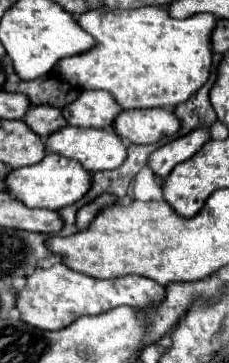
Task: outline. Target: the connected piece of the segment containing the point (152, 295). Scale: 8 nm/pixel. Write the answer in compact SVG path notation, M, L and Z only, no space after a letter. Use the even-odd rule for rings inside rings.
M53 264L51 268L43 270L37 268L31 276L27 276L27 284L23 290L17 292L17 308L21 312L21 320L41 328L41 330L59 330L69 326L83 314L101 314L115 306L145 306L151 300L163 298L163 286L149 278L141 276L121 276L99 280L85 274L77 274L69 270L65 264Z

